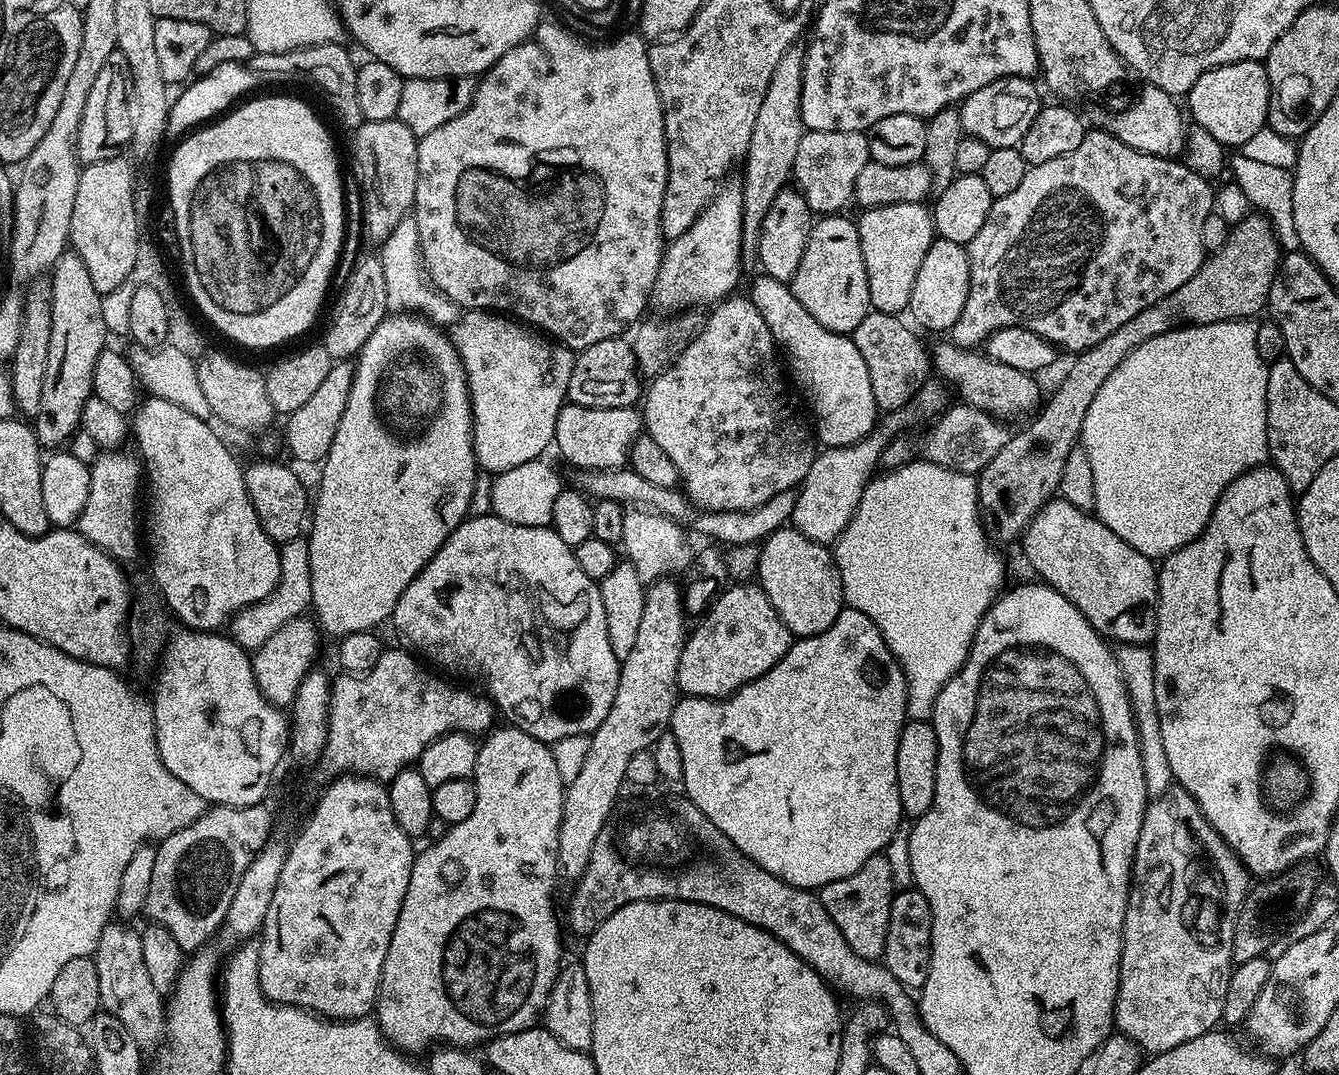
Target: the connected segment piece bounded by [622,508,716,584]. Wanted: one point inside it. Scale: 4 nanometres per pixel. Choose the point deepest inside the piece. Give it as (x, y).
(653, 542)

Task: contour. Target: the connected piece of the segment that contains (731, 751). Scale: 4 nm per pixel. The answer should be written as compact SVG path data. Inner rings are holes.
M845 607L834 618L834 626L822 630L822 634L814 634L797 639L788 647L788 652L766 674L754 678L746 686L739 688L727 698L712 700L708 696L684 696L677 699L676 709L672 715L670 730L674 738L678 738L678 750L682 750L682 770L687 799L692 801L726 838L744 856L749 856L754 863L762 866L770 874L781 876L799 888L819 890L830 882L838 882L842 878L850 878L872 856L881 855L894 838L895 831L904 816L902 802L898 798L898 790L872 790L872 774L860 772L876 772L876 756L892 756L892 732L902 734L908 716L908 683L894 654L886 646L878 626L862 610Z

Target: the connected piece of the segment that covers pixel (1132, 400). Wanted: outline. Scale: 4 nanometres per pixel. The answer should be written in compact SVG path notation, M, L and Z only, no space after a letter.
M1251 319L1180 326L1142 342L1142 346L1135 348L1116 367L1114 374L1110 374L1110 378L1102 382L1102 390L1094 394L1094 402L1090 402L1090 410L1086 410L1082 447L1090 458L1090 470L1094 470L1095 515L1099 516L1103 524L1110 526L1114 534L1118 534L1127 544L1134 546L1134 550L1149 558L1166 557L1182 546L1194 542L1194 538L1198 538L1210 522L1210 514L1226 486L1230 486L1234 478L1238 478L1249 468L1261 467L1269 459L1266 438L1267 381L1266 361L1256 349L1256 324Z

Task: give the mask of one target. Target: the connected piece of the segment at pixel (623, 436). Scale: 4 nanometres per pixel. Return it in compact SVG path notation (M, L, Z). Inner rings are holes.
M568 402L560 409L553 441L563 458L579 470L623 469L632 443L642 434L642 416L635 407L596 408Z

